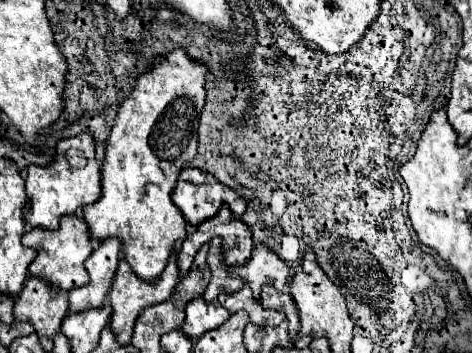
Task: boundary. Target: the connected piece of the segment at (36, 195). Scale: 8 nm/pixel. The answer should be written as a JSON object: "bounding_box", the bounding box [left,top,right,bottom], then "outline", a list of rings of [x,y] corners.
{"bounding_box":[24,134,100,230],"outline":[[[90,134],[66,138],[58,148],[78,148],[84,152],[88,164],[84,168],[72,168],[64,156],[56,156],[52,166],[28,166],[26,172],[26,204],[24,204],[24,222],[30,228],[56,230],[62,216],[76,214],[78,208],[94,204],[100,198],[100,168],[94,158],[94,140]]]}

